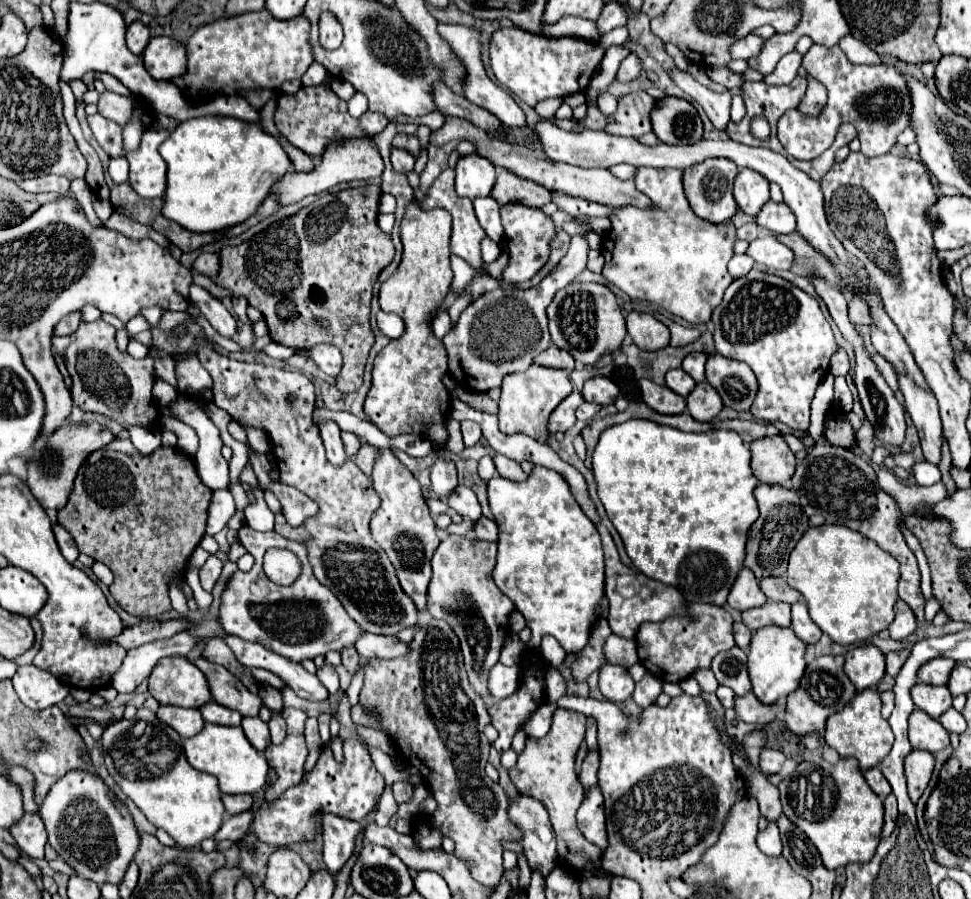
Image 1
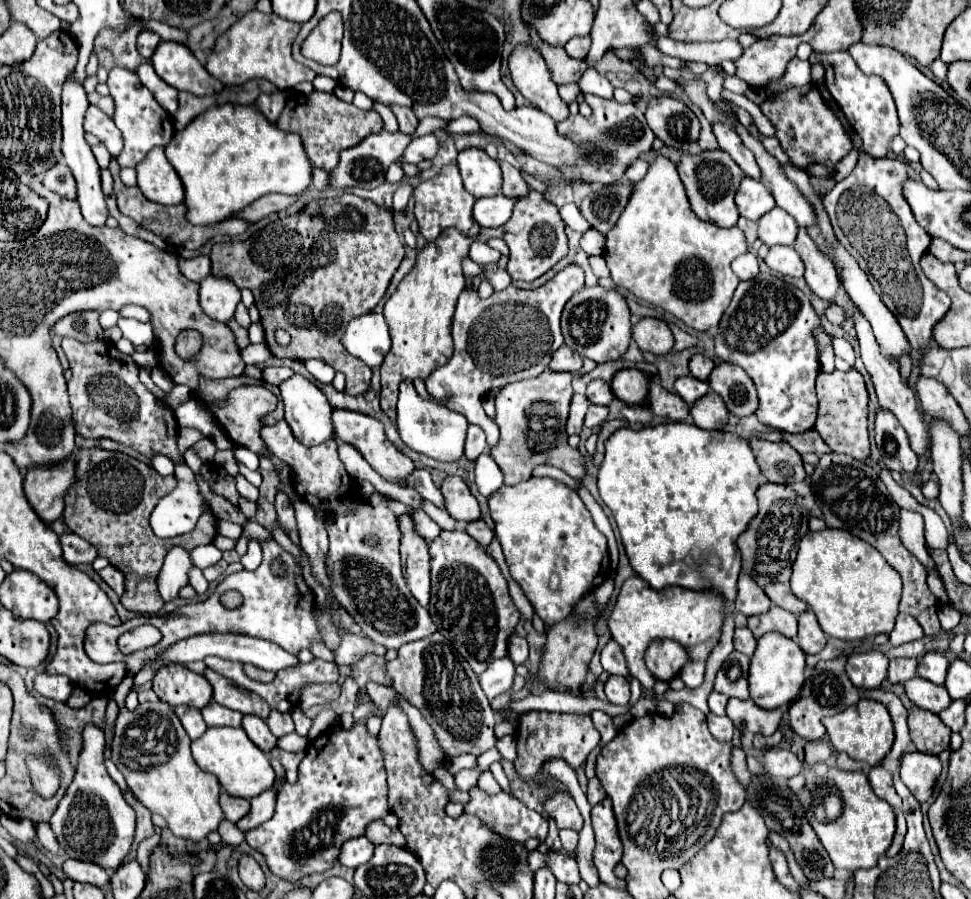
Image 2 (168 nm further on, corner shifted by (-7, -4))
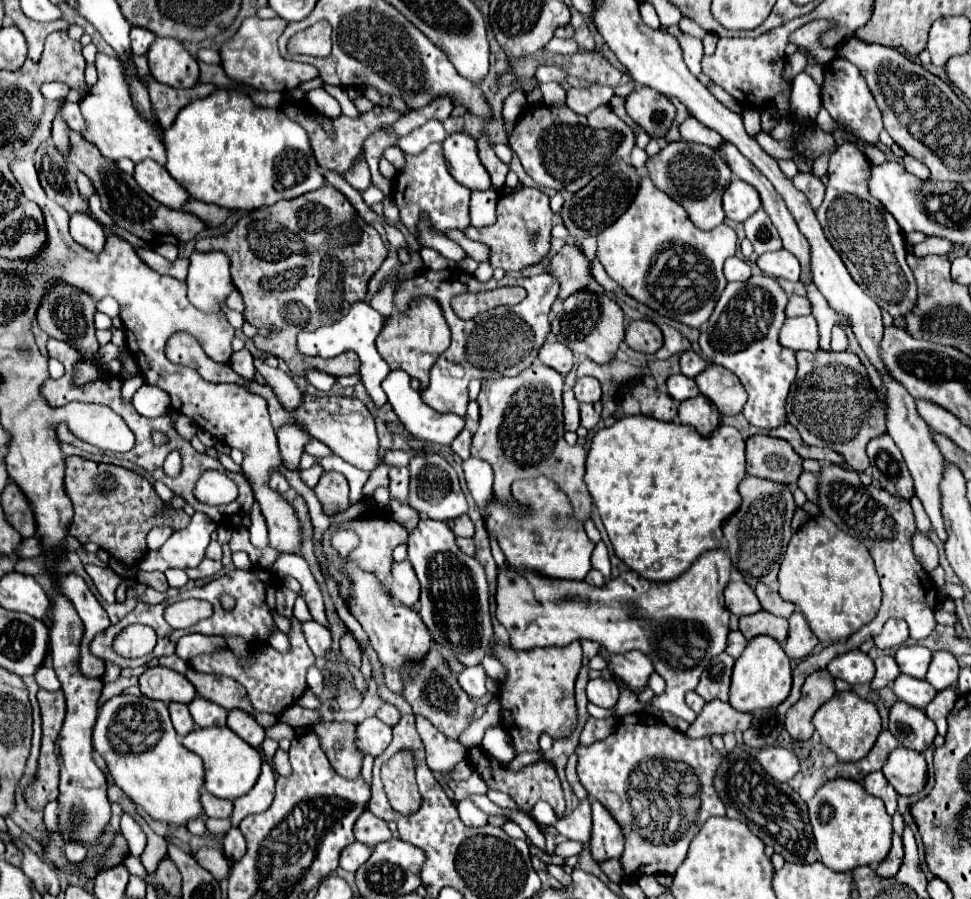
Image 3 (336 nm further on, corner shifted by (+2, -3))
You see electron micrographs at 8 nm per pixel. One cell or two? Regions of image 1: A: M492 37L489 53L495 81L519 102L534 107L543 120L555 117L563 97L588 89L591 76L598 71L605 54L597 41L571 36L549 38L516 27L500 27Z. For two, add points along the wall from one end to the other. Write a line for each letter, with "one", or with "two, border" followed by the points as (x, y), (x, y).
A: two, border (562, 97), (554, 95), (538, 101), (533, 106)

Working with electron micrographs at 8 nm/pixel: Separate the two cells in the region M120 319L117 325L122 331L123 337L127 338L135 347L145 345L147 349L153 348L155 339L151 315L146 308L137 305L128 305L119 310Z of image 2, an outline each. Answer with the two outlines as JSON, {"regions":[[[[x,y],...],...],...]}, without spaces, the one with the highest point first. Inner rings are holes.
{"regions":[[[[128,305],[119,310],[119,314],[121,317],[138,320],[142,323],[148,323],[151,319],[150,312],[147,312],[146,308],[137,305]]],[[[120,317],[117,325],[122,331],[123,337],[127,338],[135,347],[145,345],[147,349],[153,348],[155,339],[152,323],[142,323],[138,320]]]]}

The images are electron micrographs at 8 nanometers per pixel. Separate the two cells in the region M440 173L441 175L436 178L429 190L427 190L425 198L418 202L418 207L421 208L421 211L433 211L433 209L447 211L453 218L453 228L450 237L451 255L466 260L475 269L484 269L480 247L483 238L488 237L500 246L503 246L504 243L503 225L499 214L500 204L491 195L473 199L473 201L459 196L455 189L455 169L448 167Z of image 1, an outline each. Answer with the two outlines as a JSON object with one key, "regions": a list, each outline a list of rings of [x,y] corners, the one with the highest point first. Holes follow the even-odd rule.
{"regions":[[[[448,167],[446,170],[440,172],[441,175],[431,184],[425,198],[418,202],[418,207],[421,211],[433,211],[433,209],[442,209],[447,211],[451,218],[453,218],[453,228],[450,242],[451,255],[460,257],[466,260],[471,267],[475,269],[484,269],[484,263],[481,254],[481,241],[486,237],[486,232],[482,231],[476,215],[474,215],[473,201],[465,199],[457,194],[455,189],[455,169]]],[[[491,195],[473,199],[473,208],[482,231],[486,232],[486,237],[503,246],[504,231],[499,214],[500,204],[497,200]]]]}

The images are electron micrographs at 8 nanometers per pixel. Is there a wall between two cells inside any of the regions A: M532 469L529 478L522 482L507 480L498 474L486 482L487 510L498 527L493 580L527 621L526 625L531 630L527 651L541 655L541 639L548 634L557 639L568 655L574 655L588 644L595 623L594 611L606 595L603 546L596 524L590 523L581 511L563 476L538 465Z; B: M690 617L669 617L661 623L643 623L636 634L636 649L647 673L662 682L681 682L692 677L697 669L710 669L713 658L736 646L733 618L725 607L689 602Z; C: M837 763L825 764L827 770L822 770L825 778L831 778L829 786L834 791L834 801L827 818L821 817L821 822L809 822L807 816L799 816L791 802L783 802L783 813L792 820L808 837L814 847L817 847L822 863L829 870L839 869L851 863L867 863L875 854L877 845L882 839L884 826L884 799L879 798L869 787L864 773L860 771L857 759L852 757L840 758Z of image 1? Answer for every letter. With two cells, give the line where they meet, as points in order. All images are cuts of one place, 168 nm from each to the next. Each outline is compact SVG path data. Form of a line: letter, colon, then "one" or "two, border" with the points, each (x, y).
A: one
B: one
C: one

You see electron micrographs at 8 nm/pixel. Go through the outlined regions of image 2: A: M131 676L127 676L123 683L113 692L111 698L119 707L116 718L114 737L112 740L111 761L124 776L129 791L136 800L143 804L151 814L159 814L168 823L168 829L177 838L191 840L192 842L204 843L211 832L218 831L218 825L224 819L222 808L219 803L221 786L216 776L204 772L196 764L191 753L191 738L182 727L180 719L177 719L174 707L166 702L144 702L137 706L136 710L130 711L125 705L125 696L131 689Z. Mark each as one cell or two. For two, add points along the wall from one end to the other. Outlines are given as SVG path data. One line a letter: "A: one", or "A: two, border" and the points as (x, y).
A: one

